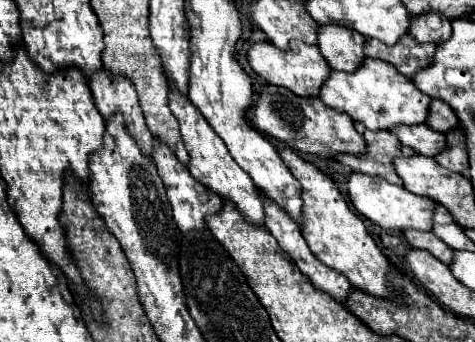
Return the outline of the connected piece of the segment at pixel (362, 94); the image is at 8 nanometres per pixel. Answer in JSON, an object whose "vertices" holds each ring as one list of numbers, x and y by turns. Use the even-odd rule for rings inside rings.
{"vertices":[[365,57,359,69,355,69,353,73,331,69,329,79,323,83,319,91,319,99,331,109,347,113,349,117,353,117,353,121,361,121,371,131,391,129,397,123,405,125,423,123,431,101,431,97,415,89,411,79,403,77,401,73,395,73,393,65,387,65,385,61,375,61,371,57]]}

